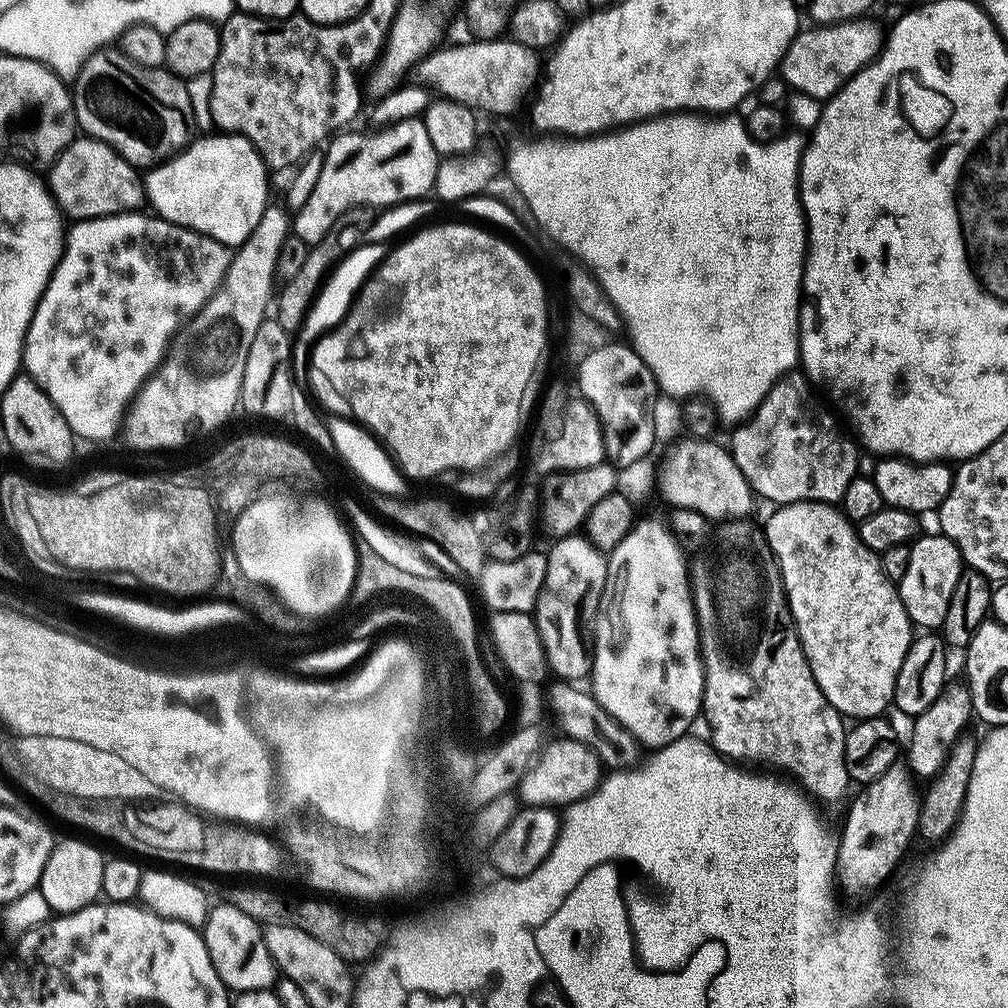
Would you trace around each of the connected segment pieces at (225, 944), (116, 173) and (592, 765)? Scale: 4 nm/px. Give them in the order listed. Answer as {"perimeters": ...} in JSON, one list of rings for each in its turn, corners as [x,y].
{"perimeters":[[[[221,902],[217,908],[215,905],[209,911],[202,935],[206,954],[210,954],[210,962],[214,962],[214,970],[218,970],[218,978],[222,978],[225,988],[236,994],[262,992],[277,983],[278,969],[264,941],[261,921],[242,914],[238,906],[227,902]]],[[[73,140],[50,166],[48,174],[46,183],[61,213],[73,221],[92,220],[96,216],[115,216],[117,212],[134,212],[146,200],[145,181],[141,173],[101,140]]],[[[559,738],[553,744],[545,743],[542,751],[533,759],[524,777],[520,779],[518,785],[518,796],[525,805],[534,808],[547,808],[549,806],[567,806],[574,801],[580,800],[583,796],[589,796],[602,779],[602,763],[592,752],[591,748],[582,745],[574,740]]]]}

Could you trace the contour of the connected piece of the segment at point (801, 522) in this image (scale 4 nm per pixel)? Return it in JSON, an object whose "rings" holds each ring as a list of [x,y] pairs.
{"rings":[[[813,500],[798,502],[797,504],[781,504],[776,512],[764,524],[764,534],[768,538],[767,549],[772,553],[780,566],[780,577],[784,580],[784,595],[788,597],[788,609],[792,611],[792,623],[796,626],[796,633],[804,653],[808,659],[810,670],[814,674],[814,682],[826,694],[828,701],[839,710],[845,718],[855,718],[857,721],[871,720],[873,716],[884,716],[887,708],[893,703],[894,686],[898,682],[898,670],[902,670],[902,662],[910,650],[914,639],[914,625],[906,614],[904,603],[900,601],[900,589],[884,572],[881,557],[864,545],[860,540],[860,533],[854,527],[853,521],[844,515],[835,504],[819,504]]]}

